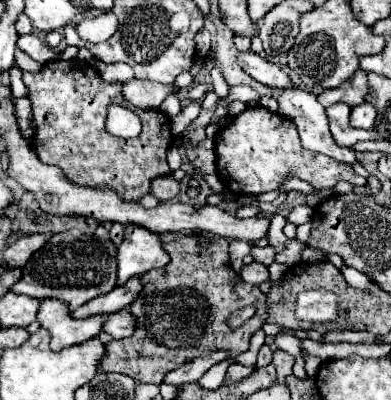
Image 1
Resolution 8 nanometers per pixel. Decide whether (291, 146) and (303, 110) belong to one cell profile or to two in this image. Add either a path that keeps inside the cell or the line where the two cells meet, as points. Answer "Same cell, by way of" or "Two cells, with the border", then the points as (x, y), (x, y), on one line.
Two cells, with the border (278, 112), (283, 117), (293, 121), (297, 126), (301, 143), (305, 149), (352, 165)

